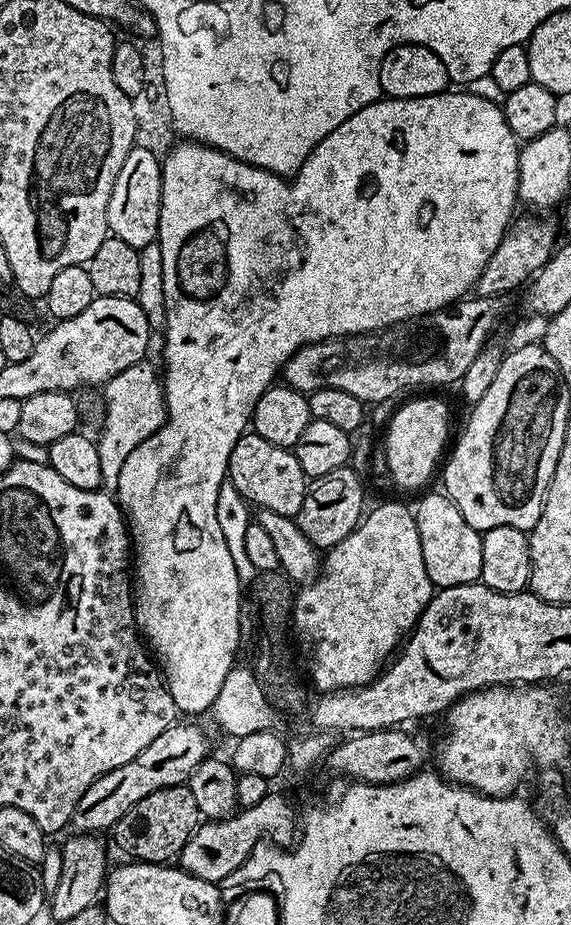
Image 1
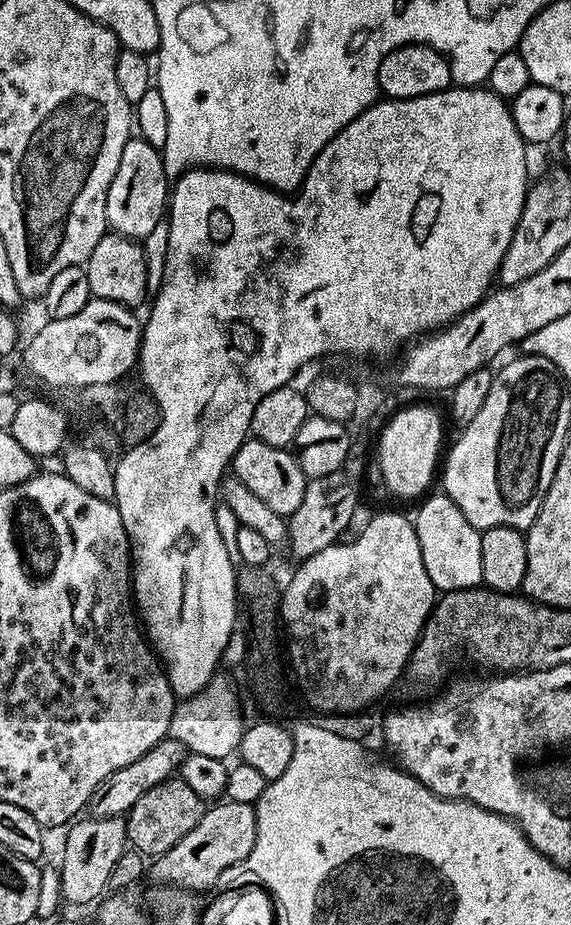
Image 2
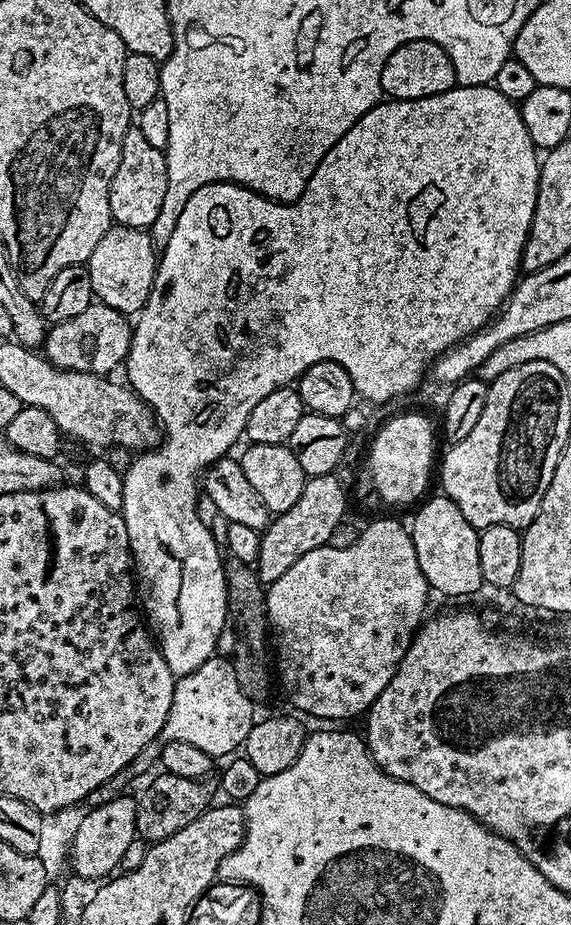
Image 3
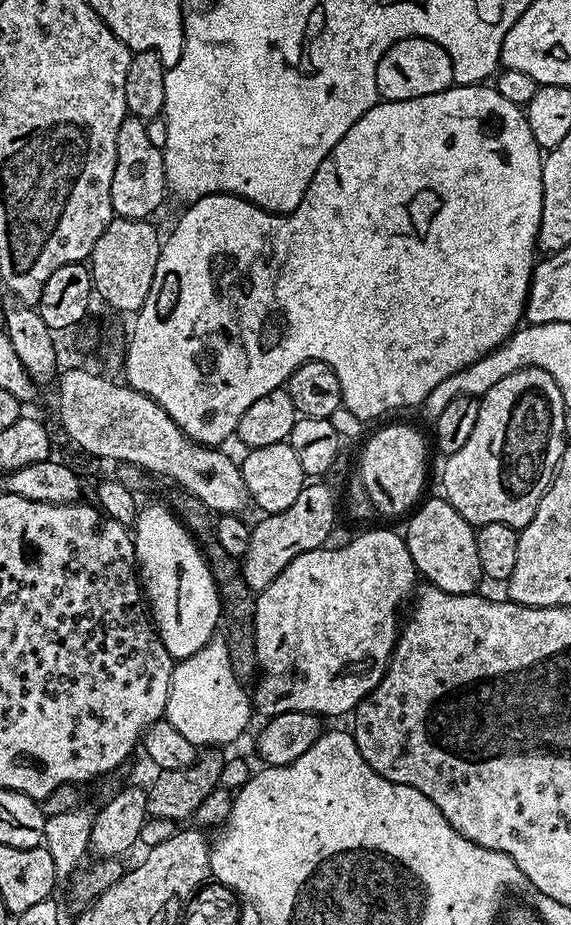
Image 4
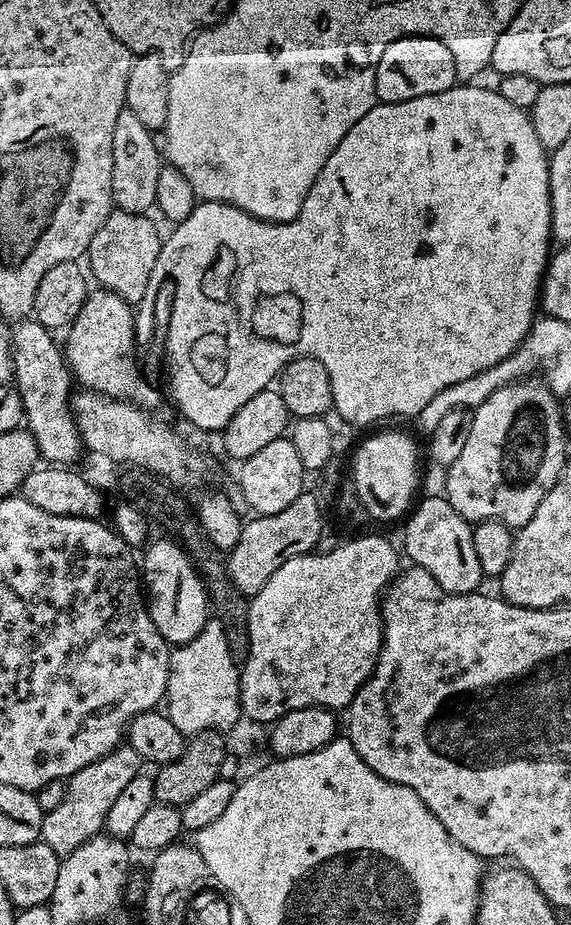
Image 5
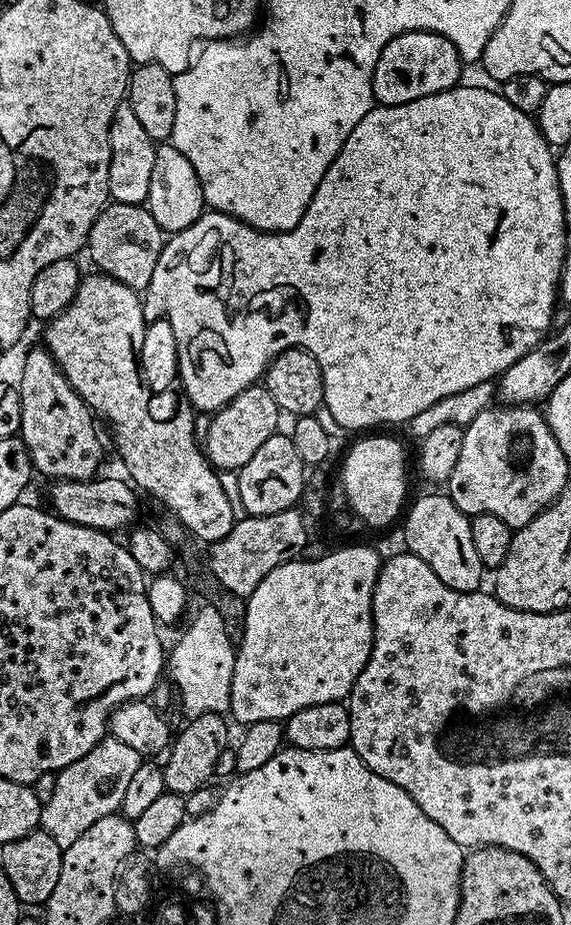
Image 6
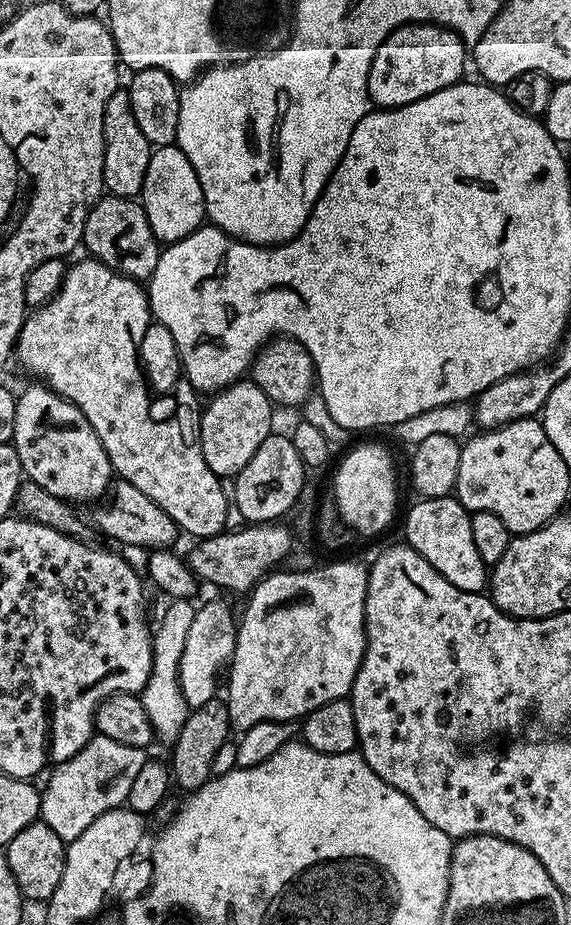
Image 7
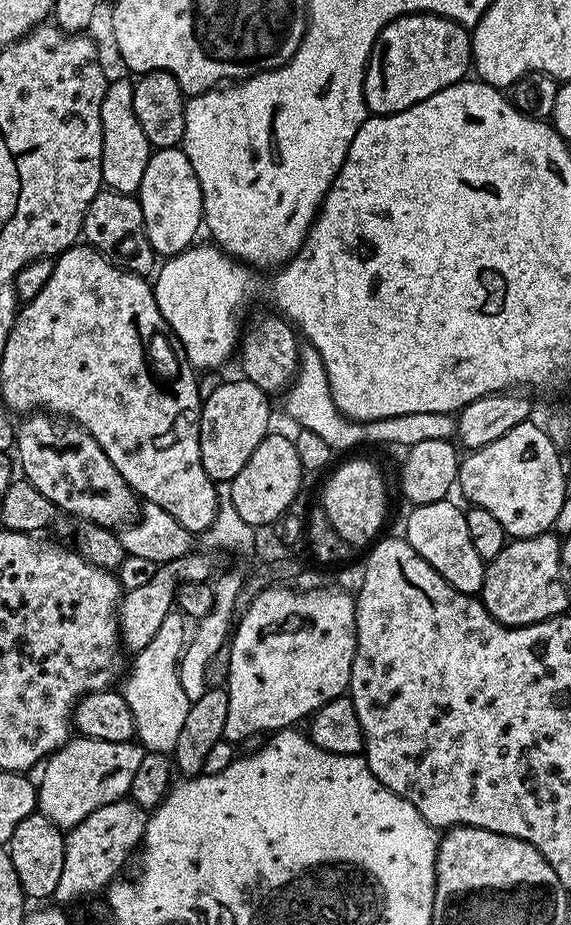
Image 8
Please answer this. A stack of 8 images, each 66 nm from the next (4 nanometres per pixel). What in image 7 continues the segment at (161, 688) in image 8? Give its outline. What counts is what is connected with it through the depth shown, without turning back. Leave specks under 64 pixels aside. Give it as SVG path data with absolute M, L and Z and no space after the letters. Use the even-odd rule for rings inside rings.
M171 599L167 604L157 628L155 625L153 631L151 674L140 697L155 739L159 743L160 741L164 743L165 746L171 746L175 744L178 734L181 733L181 728L190 711L180 686L179 666L182 651L186 646L187 631L190 630L190 625L194 622L197 605L192 600L186 599Z

